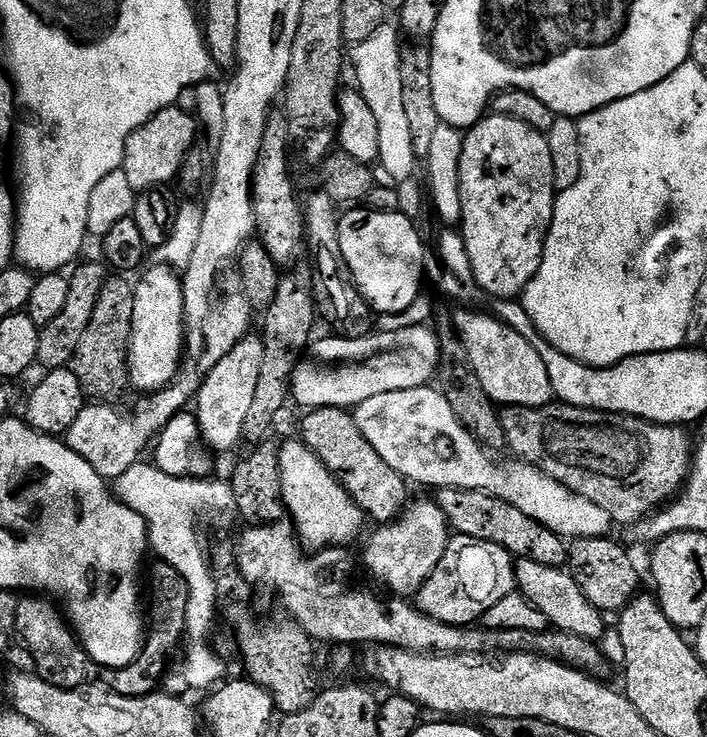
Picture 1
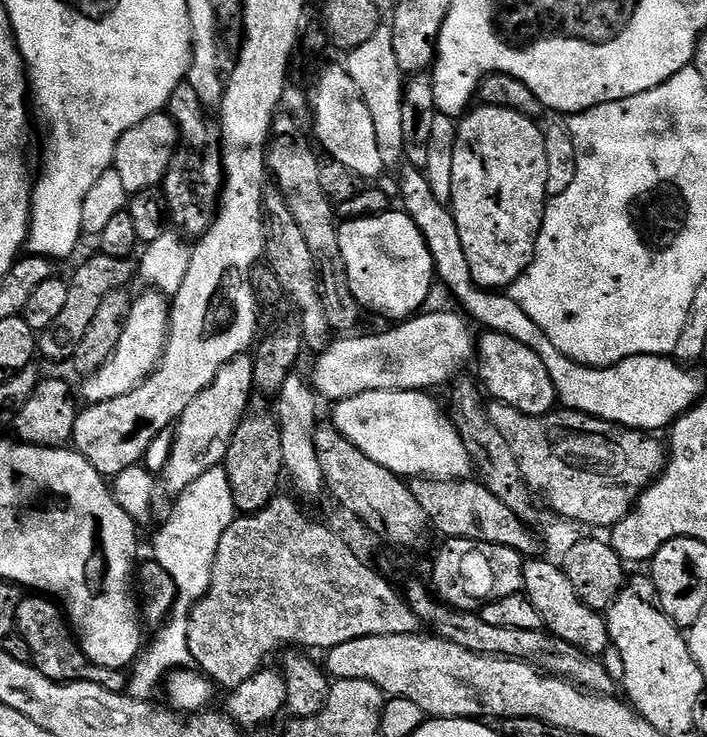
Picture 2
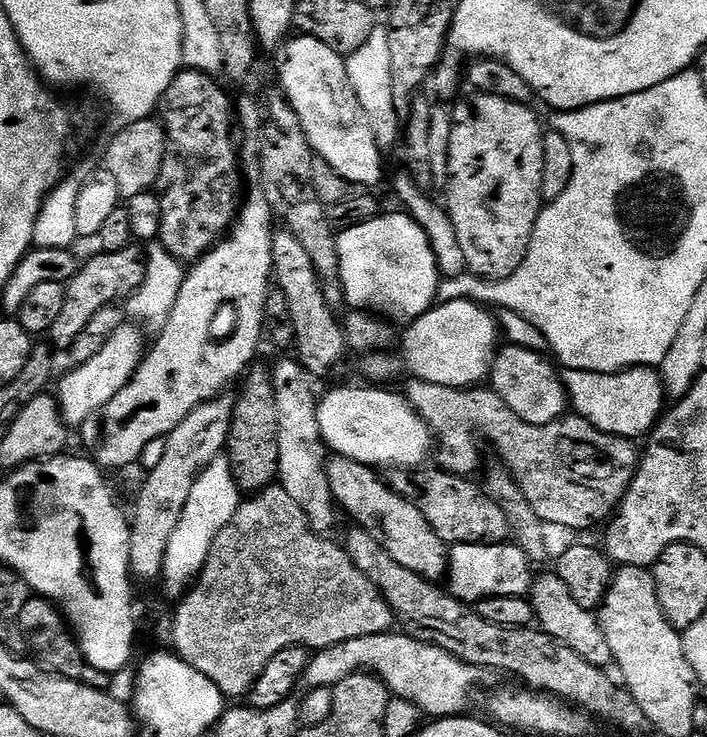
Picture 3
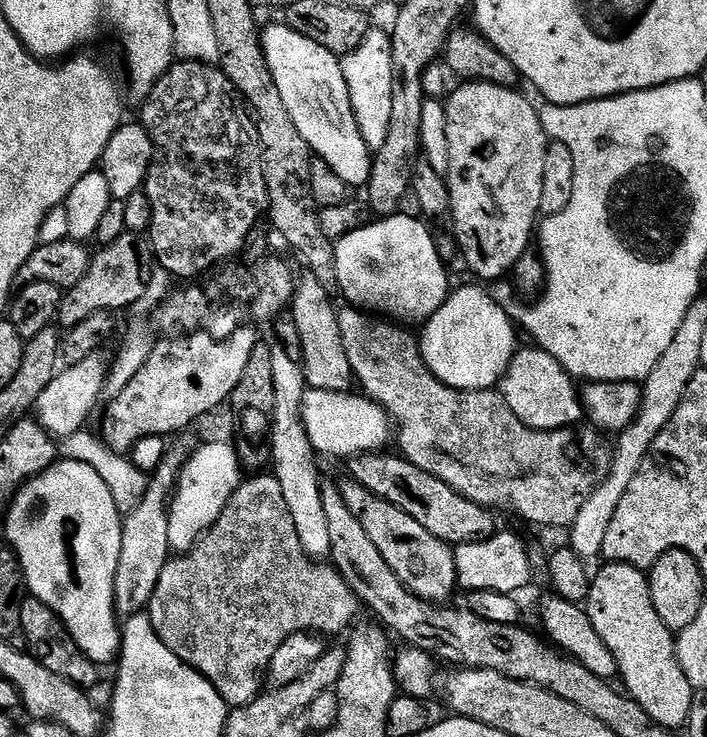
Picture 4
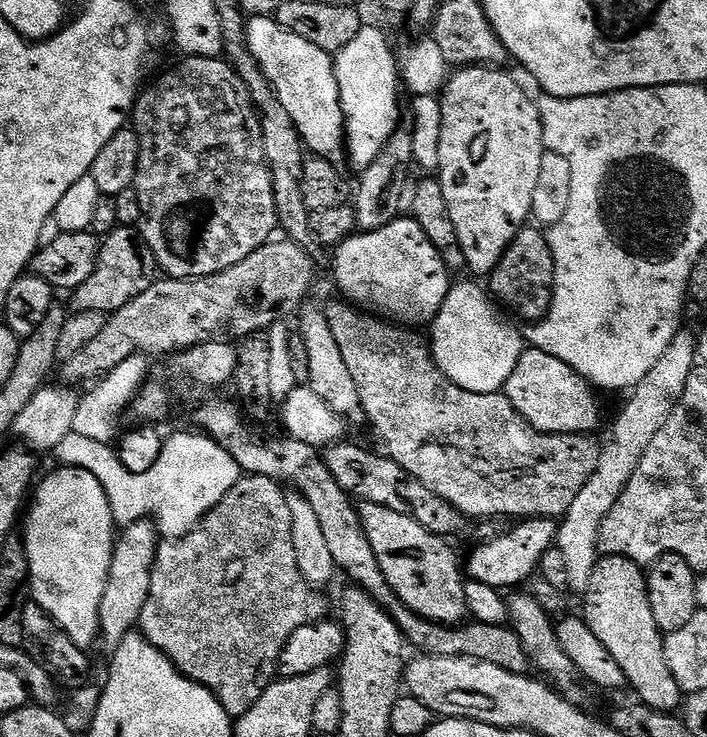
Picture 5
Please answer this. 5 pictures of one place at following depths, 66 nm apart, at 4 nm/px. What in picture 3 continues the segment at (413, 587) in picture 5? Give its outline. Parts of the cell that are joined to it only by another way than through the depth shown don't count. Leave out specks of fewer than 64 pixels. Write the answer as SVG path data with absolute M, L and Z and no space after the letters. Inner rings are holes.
M337 455L327 461L326 467L332 498L343 511L345 508L352 515L353 525L365 528L380 543L382 550L398 562L398 566L406 566L406 570L412 570L423 580L440 582L445 579L449 545L434 534L430 522L426 522L422 513L410 506L406 498L399 496L375 467Z

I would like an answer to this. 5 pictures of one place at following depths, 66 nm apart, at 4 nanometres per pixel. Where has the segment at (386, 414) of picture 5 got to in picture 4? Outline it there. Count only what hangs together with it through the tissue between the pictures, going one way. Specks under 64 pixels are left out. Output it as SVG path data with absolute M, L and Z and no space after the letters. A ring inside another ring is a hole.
M344 306L339 309L340 317L338 318L338 330L342 330L342 346L346 346L346 358L350 358L350 366L352 374L357 385L361 384L363 395L367 396L375 404L380 404L384 411L394 421L395 431L400 436L400 448L405 460L409 460L414 466L418 466L422 470L426 470L426 474L434 474L434 478L438 478L442 482L446 482L446 486L450 486L454 490L458 490L458 494L462 494L466 498L470 498L474 502L485 505L493 510L499 508L513 508L518 515L524 520L529 520L532 524L541 524L544 528L564 528L571 529L572 523L578 518L578 510L582 510L582 506L586 502L586 498L590 498L590 494L594 494L596 487L608 477L608 471L612 465L613 449L603 440L605 437L601 435L596 428L592 426L573 426L571 428L559 428L551 432L550 430L538 430L526 426L518 418L518 414L514 414L514 410L510 410L510 406L506 406L504 397L499 391L489 390L487 392L463 392L457 388L447 388L435 374L426 366L424 356L420 352L420 341L415 335L411 336L407 327L401 326L396 322L389 322L384 318L377 318L375 315L369 314L367 311L351 306Z

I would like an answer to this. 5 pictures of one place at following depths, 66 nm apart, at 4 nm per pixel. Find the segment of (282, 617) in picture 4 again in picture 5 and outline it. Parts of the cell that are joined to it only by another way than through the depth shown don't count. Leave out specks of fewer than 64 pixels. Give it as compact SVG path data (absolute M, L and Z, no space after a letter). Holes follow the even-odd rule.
M245 475L234 486L234 490L230 490L230 494L226 494L226 498L222 498L222 502L218 502L218 506L214 506L214 510L210 510L204 515L204 519L197 524L193 532L179 536L177 540L161 539L152 567L150 594L146 598L146 606L142 606L138 628L161 654L171 660L183 676L188 676L196 684L206 686L206 690L210 690L210 694L214 694L214 698L218 698L218 702L222 702L222 706L228 711L229 716L239 718L242 714L246 714L246 710L250 710L250 706L254 706L254 702L258 702L262 691L260 676L266 675L267 672L275 673L277 671L278 653L290 638L290 634L294 634L294 630L298 630L302 626L315 624L317 620L323 620L329 615L328 604L320 595L321 593L317 589L306 582L306 578L302 578L302 570L298 570L298 558L294 554L294 542L292 541L290 506L285 489L277 481L271 480L269 476Z

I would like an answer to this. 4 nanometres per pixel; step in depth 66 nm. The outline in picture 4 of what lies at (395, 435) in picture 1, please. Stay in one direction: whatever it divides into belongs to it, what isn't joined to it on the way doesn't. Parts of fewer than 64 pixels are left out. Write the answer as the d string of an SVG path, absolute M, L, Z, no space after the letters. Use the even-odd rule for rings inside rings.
M308 388L304 394L304 405L300 408L300 418L317 453L328 456L351 458L366 452L387 449L388 439L393 439L394 428L390 417L380 404L375 404L363 394L352 396L348 392L327 392Z

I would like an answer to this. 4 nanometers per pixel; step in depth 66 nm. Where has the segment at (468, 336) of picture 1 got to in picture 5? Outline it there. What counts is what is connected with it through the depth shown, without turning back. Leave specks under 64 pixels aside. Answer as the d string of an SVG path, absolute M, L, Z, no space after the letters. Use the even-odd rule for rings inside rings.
M525 347L522 358L518 358L518 366L514 366L514 374L510 374L502 391L510 398L514 410L518 410L521 418L540 432L592 434L600 424L600 400L596 397L599 396L597 389L593 388L587 380L582 379L570 366L566 366L562 358L554 358L537 348Z

